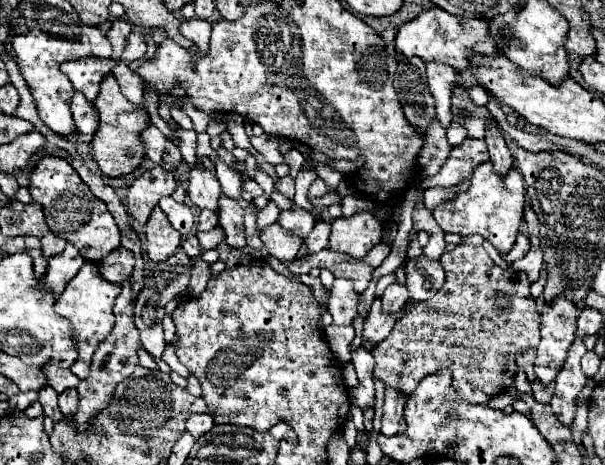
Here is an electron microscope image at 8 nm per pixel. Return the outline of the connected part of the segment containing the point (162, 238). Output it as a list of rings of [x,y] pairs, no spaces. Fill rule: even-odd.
[[[159,206],[153,208],[145,224],[145,252],[153,262],[163,262],[181,246],[181,234],[171,226]]]

